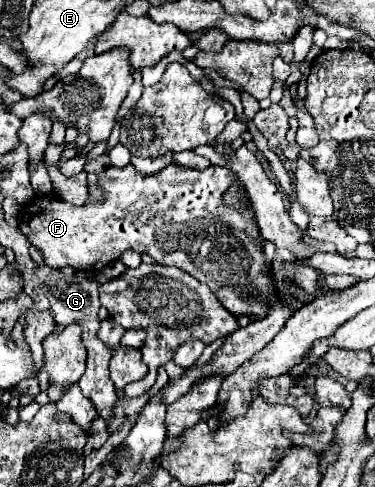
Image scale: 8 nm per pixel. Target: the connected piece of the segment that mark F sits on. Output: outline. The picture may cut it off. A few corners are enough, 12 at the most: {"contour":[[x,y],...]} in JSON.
{"contour":[[106,167],[102,201],[52,191],[18,229],[48,267],[126,249],[262,319],[274,277],[228,167]]}

